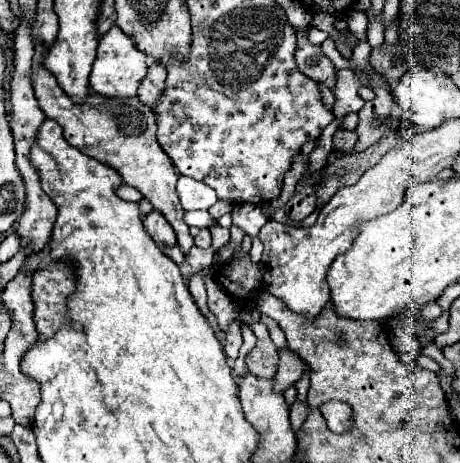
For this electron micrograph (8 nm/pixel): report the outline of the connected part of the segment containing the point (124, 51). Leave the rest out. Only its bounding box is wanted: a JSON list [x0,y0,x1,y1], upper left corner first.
[90,26,152,98]

